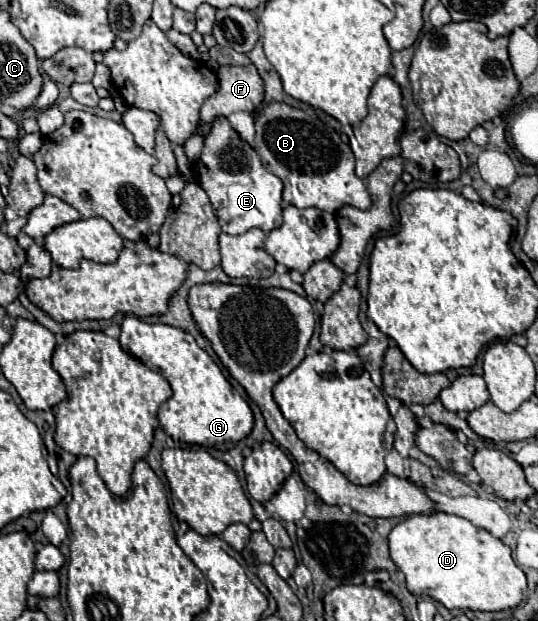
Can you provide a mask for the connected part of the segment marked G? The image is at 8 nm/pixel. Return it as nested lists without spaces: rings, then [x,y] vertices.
[[[126,316],[118,340],[126,352],[170,382],[174,394],[158,408],[160,426],[168,436],[186,444],[230,450],[250,434],[254,414],[248,402],[226,380],[220,366],[196,344],[192,334],[168,324],[148,324],[136,316]]]

